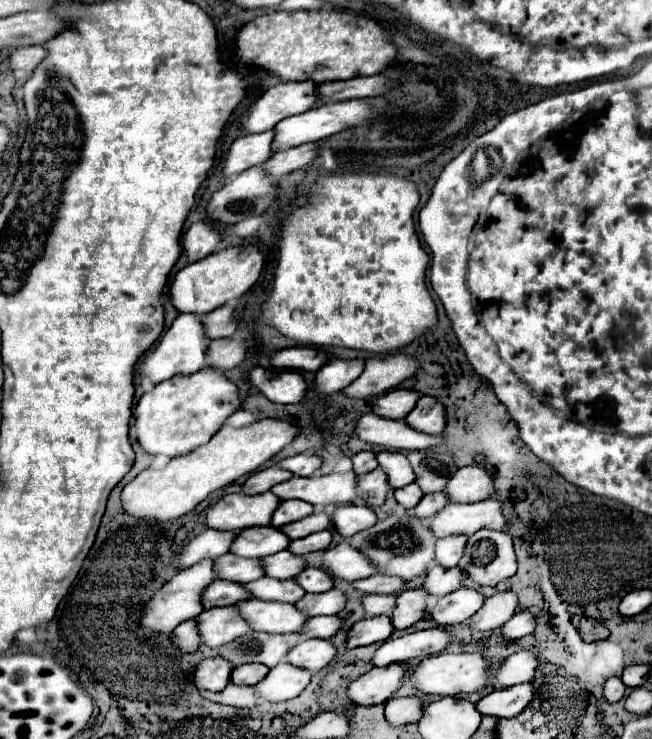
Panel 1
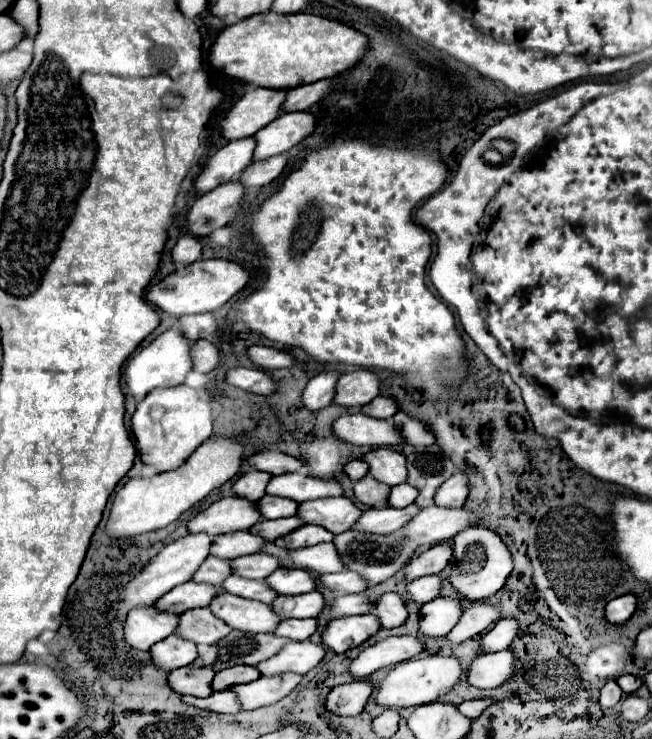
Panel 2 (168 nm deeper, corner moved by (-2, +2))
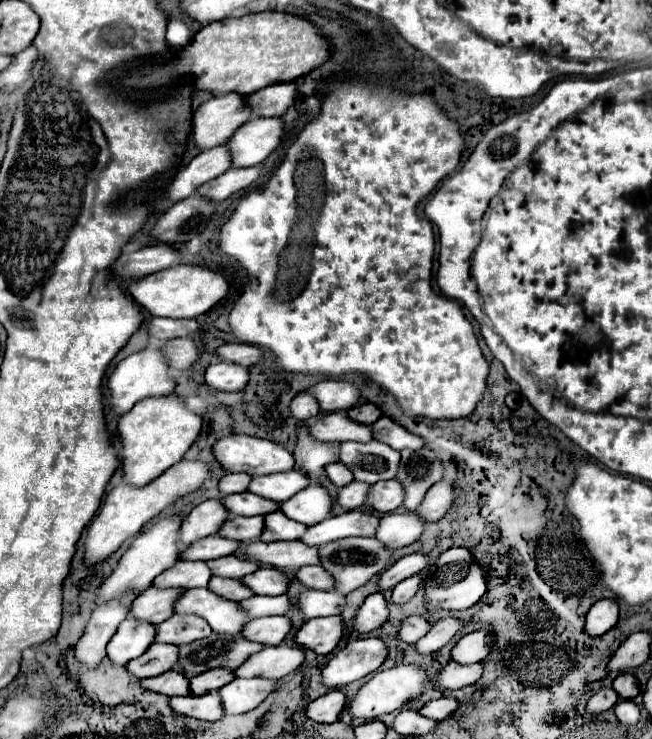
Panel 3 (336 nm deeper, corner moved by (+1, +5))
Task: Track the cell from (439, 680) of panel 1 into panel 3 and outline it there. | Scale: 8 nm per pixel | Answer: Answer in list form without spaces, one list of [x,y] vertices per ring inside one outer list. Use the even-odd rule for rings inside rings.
[[[397,665],[393,669],[375,673],[371,681],[367,681],[355,695],[355,699],[349,703],[347,711],[351,717],[355,719],[363,719],[363,721],[373,721],[385,713],[391,713],[395,709],[401,709],[407,701],[415,699],[421,695],[423,685],[425,685],[425,671],[419,665]]]

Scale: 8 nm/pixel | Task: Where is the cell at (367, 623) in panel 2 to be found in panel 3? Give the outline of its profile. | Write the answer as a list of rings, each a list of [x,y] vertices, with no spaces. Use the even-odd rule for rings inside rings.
[[[319,617],[309,619],[295,633],[295,643],[303,649],[311,649],[319,655],[331,653],[343,635],[341,617]]]

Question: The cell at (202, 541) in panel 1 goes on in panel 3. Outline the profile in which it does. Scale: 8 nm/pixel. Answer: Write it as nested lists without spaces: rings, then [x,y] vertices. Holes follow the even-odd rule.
[[[129,593],[129,597],[117,597],[117,601],[109,601],[91,613],[83,637],[73,647],[75,659],[79,663],[93,669],[103,661],[105,645],[117,631],[119,623],[129,615],[129,605],[135,597],[135,593]]]

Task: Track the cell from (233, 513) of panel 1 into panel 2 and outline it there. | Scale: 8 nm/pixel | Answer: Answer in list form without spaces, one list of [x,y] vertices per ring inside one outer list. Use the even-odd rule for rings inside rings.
[[[230,496],[216,500],[204,512],[188,522],[190,532],[206,532],[210,536],[228,534],[236,530],[248,530],[258,520],[262,520],[260,510],[254,502],[240,496]]]

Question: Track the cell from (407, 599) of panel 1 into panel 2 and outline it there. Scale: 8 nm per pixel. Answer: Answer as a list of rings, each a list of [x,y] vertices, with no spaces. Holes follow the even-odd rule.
[[[384,594],[376,602],[374,614],[378,616],[382,628],[398,628],[408,620],[406,600],[400,594]]]

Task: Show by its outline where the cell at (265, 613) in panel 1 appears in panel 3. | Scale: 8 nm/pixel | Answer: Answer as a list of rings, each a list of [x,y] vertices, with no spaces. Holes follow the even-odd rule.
[[[187,589],[181,593],[181,597],[177,597],[175,613],[197,615],[205,619],[215,633],[239,635],[249,617],[245,617],[237,605],[239,603],[235,601],[225,601],[223,597],[209,593],[209,589]]]

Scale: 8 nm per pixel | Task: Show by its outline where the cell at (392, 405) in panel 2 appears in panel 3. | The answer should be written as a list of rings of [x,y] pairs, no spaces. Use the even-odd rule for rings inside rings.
[[[365,403],[365,405],[359,405],[359,407],[351,407],[347,411],[347,415],[349,415],[349,419],[353,419],[353,421],[357,421],[361,425],[371,425],[381,417],[381,411],[375,405]]]

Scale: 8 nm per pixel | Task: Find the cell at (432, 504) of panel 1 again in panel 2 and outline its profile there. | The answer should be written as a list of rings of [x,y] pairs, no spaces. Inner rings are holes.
[[[410,504],[402,510],[398,508],[370,508],[366,510],[358,524],[354,526],[354,530],[364,530],[364,532],[378,532],[378,534],[388,534],[388,532],[396,532],[398,528],[402,528],[404,524],[408,524],[416,514],[420,512],[418,504]]]

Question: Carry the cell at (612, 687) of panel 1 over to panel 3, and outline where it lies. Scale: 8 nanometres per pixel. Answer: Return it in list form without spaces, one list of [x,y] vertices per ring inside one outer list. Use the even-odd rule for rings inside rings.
[[[603,687],[601,691],[597,691],[597,693],[587,701],[587,711],[589,711],[589,713],[593,713],[593,715],[599,715],[599,713],[603,713],[603,711],[611,709],[617,701],[619,701],[617,693],[615,693],[613,689]]]

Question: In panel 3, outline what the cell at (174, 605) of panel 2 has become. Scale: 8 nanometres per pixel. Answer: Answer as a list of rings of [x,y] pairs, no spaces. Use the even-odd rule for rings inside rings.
[[[149,587],[131,603],[131,615],[137,621],[147,621],[159,625],[173,615],[173,601],[181,595],[183,589],[157,589]]]

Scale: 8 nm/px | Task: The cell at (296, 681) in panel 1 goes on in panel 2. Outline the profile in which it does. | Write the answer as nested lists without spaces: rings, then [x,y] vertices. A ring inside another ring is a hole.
[[[284,672],[276,676],[260,676],[258,680],[240,684],[232,690],[236,692],[244,710],[256,710],[260,706],[270,706],[288,696],[300,684],[300,680],[302,680],[300,674]]]

